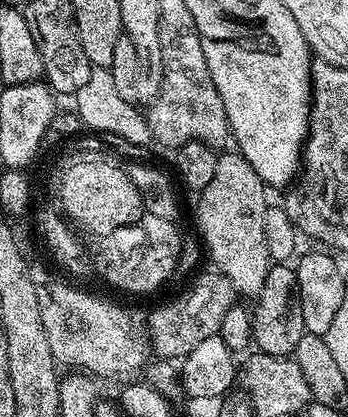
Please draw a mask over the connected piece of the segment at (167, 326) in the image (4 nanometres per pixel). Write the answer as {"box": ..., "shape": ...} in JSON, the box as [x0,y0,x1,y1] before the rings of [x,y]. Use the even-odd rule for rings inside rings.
{"box":[146,271,237,359],"shape":[[[218,271],[204,273],[188,289],[185,297],[176,297],[165,305],[160,305],[148,317],[146,337],[160,359],[183,359],[187,357],[198,343],[217,336],[222,327],[222,315],[230,311],[230,307],[237,304],[236,288]]]}

